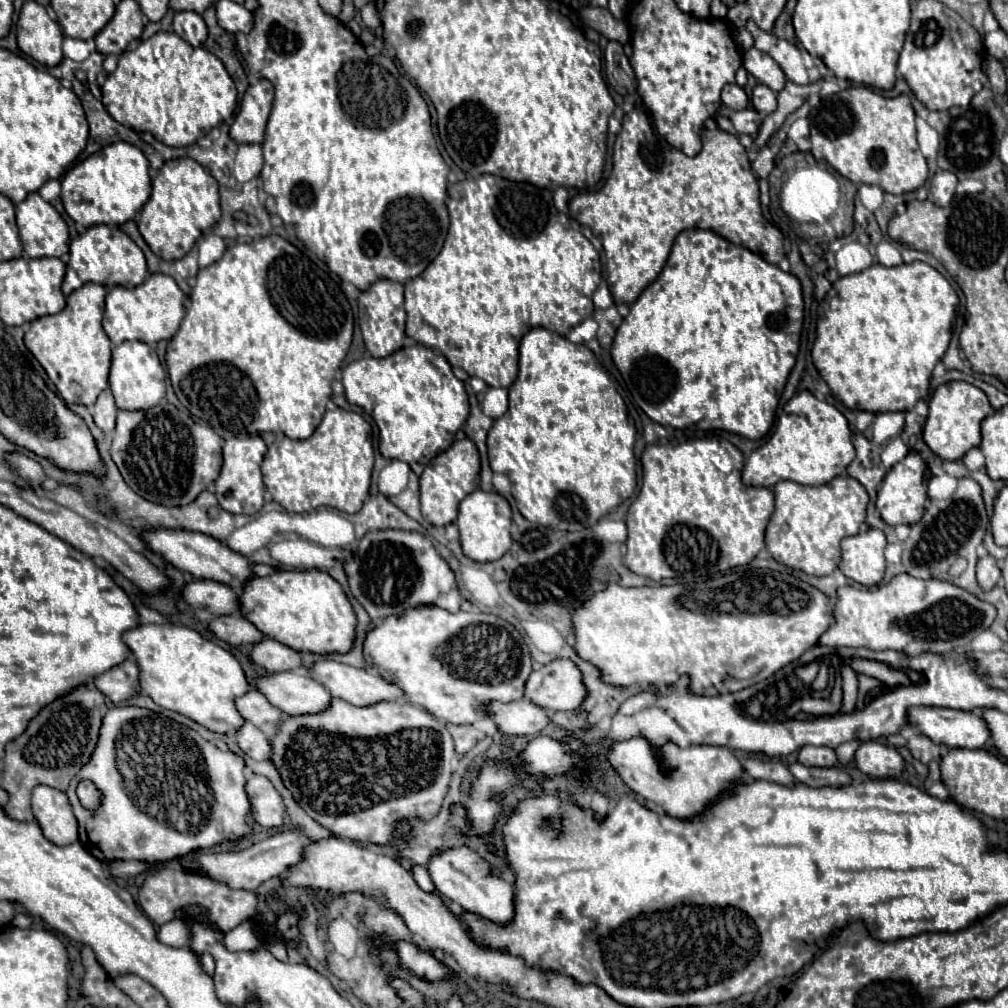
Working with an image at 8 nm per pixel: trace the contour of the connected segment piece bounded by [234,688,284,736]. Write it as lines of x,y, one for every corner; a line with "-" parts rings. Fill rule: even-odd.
250,688
244,696
238,696
234,700
238,714
258,726
266,736
272,736
276,732
276,724
282,720
284,712
274,708
258,690

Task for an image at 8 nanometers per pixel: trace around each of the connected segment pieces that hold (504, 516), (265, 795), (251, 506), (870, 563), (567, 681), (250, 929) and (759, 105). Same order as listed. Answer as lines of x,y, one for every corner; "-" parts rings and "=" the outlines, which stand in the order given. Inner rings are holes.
476,488
472,494
468,494
458,508
458,520
460,528
460,544
464,556
476,560
476,562
492,562
498,560
504,552
508,552
512,538
510,538
510,504
498,494
498,492
484,492
=
250,776
246,780
246,794
250,800
250,818
266,828
280,828
284,824
284,804
268,778
=
260,436
250,438
230,438
224,442
224,462
220,476
214,482
216,498
224,510
230,514
256,514
264,504
264,482
260,464
266,454
266,444
=
868,528
856,536
844,538
840,546
842,546
840,570
844,572
844,576
864,586
874,586
882,580
886,570
884,562
886,536
882,530
=
554,660
534,670
524,684
524,698
542,710
576,710
586,696
580,670
570,660
=
242,922
240,926
236,926
234,930
230,930
224,938
224,944
230,950
252,950
256,946
260,946
260,938
254,932
254,924
250,922
=
758,84
754,90
752,90
752,106
762,114
770,114
772,110
776,110
776,94
764,86
764,84

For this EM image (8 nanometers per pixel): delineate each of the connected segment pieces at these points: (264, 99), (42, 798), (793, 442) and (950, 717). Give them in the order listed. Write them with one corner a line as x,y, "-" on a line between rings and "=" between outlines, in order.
258,80
256,84
248,86
242,96
240,112
230,126
230,138
236,144
262,144
264,130
270,116
274,100
274,88
268,80
=
36,786
32,792
32,812
44,836
56,846
68,846
78,840
78,824
64,792
50,786
=
808,390
794,394
784,406
782,416
770,436
770,440
756,448
744,464
742,482
746,486
770,488
780,480
792,480
798,484
826,484
836,476
846,474
846,466
856,458
856,450
850,440
848,420
832,404
818,400
=
912,706
908,708
908,724
918,728
918,732
928,736
932,742
944,744
948,748
974,750
986,746
990,738
986,722
976,712

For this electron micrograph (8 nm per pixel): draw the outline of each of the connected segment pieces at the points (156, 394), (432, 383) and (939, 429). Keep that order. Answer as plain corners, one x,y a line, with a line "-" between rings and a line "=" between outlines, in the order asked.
122,342
112,350
110,388
120,410
148,410
166,394
166,372
158,354
144,342
=
422,344
404,346
386,358
366,356
354,360
342,370
342,384
346,400
364,408
374,418
380,430
380,454
384,458
396,458
408,464
428,464
436,454
444,452
454,442
454,434
466,422
470,412
464,384
454,376
448,360
440,352
436,354
432,348
=
952,382
942,384
936,388
928,402
928,418
922,428
924,442
930,446
934,454
938,454
944,460
958,460
962,458
970,448
980,444
980,422
992,414
992,406
986,398
986,394
968,384
968,382

